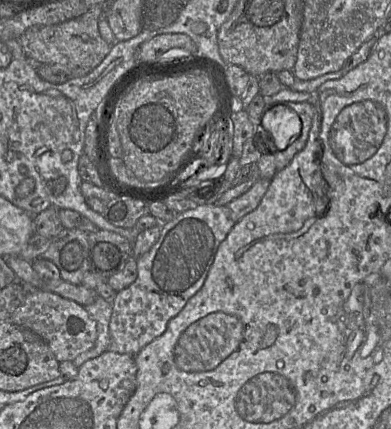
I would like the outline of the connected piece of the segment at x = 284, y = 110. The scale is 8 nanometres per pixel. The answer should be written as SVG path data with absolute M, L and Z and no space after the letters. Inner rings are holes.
M278 103L254 121L255 147L262 154L284 150L301 133L301 120L298 114L286 103ZM265 136L268 148L265 148Z

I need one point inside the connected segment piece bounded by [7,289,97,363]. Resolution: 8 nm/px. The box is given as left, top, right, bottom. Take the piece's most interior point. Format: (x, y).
(68, 329)

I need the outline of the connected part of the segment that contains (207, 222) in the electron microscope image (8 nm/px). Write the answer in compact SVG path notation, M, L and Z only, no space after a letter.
M205 204L179 213L175 219L162 224L158 241L145 254L136 259L138 276L127 288L117 292L112 300L112 315L109 324L109 350L120 354L138 354L146 345L161 336L169 321L177 316L187 301L195 295L208 275L218 246L226 238L236 222L228 206Z

